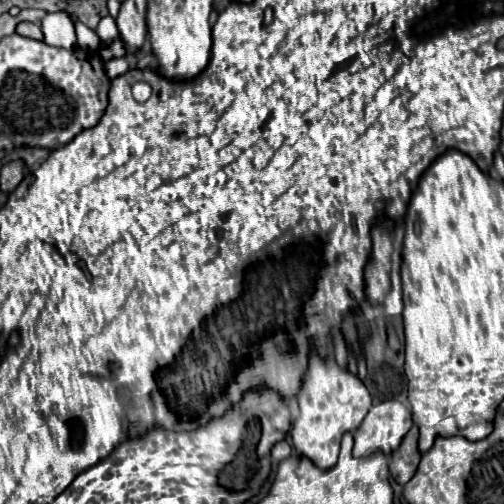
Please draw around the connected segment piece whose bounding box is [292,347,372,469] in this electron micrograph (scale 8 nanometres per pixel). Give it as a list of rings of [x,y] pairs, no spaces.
[[[312,347],[308,357],[308,371],[304,373],[298,391],[298,403],[300,415],[292,425],[292,445],[296,447],[296,451],[312,459],[320,469],[328,469],[336,465],[342,435],[346,431],[356,431],[356,427],[372,407],[372,397],[354,373],[338,367],[334,359],[328,367],[328,359],[322,359],[316,347]]]

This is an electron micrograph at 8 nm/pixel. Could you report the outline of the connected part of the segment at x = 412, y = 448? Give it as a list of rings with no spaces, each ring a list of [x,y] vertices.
[[[412,427],[408,435],[402,439],[400,447],[392,453],[390,461],[390,475],[400,483],[408,483],[416,473],[422,453],[418,451],[418,427]]]

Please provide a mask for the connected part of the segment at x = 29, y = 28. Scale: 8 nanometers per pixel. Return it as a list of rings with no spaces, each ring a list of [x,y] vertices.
[[[30,21],[18,23],[16,33],[18,33],[18,35],[24,35],[24,37],[30,37],[30,39],[38,39],[38,41],[44,37],[44,35],[42,35],[42,29],[40,29],[36,23],[30,23]]]

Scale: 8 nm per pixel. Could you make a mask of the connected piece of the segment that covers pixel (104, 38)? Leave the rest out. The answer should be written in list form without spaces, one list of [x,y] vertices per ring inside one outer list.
[[[110,15],[102,17],[102,19],[100,19],[100,23],[98,23],[98,27],[96,27],[96,33],[100,35],[102,45],[108,45],[110,41],[114,41],[114,39],[118,37],[118,27],[116,27],[116,21],[114,21]]]

